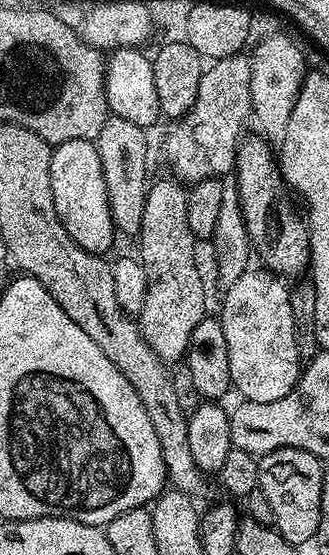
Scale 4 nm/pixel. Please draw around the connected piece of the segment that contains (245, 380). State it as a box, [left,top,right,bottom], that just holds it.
[219,269,301,403]

